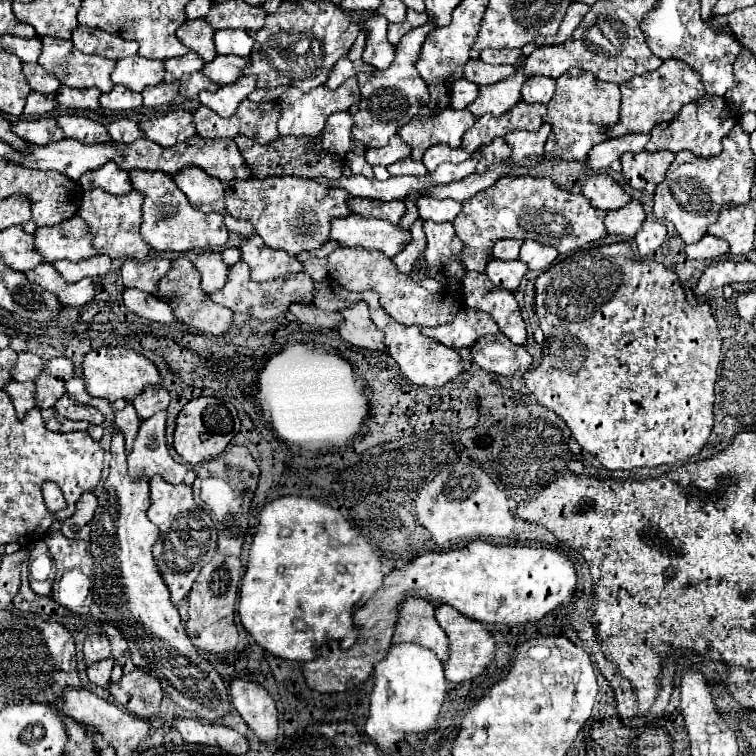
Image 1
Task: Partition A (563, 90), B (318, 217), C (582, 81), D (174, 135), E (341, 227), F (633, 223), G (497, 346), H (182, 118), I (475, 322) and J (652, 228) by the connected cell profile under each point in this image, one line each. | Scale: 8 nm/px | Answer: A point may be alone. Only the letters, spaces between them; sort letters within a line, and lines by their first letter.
A C
B
D H
E
F
G
I
J

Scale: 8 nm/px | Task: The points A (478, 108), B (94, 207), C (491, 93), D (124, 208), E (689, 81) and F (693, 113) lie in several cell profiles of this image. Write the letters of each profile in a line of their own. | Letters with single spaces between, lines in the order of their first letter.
A C
B D
E
F

